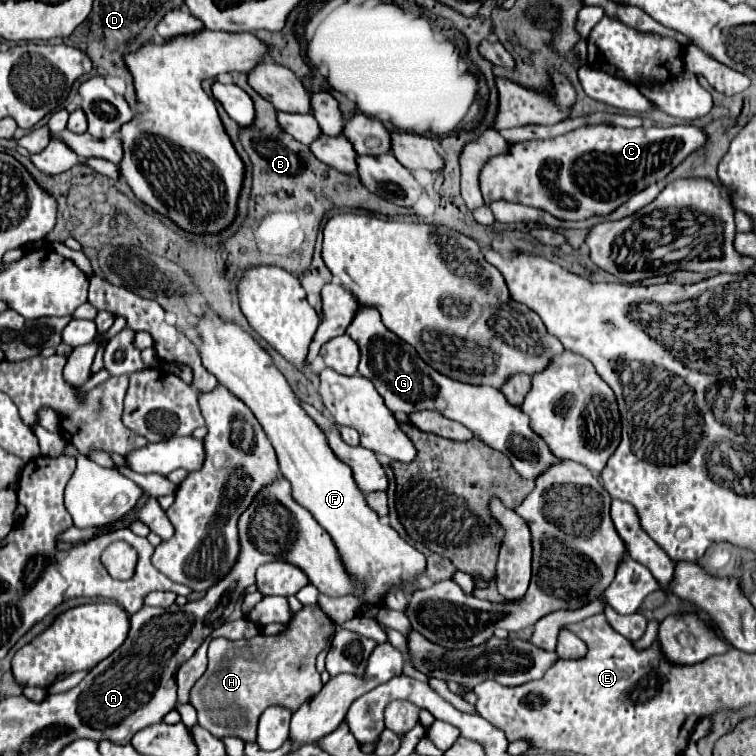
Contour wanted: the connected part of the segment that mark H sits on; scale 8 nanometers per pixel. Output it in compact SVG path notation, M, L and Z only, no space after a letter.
M304 605L294 613L284 631L274 637L256 635L252 639L228 641L212 639L208 647L208 669L192 687L190 705L198 711L198 725L212 735L256 739L256 725L262 711L270 705L284 705L296 711L304 699L316 695L322 687L316 671L316 655L324 649L326 637L334 631L334 623L316 605Z

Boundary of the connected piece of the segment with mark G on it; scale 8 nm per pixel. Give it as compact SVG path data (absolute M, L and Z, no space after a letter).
M360 305L358 315L354 317L346 333L358 343L362 353L358 373L374 383L376 391L384 397L384 403L392 413L402 411L406 415L412 415L416 411L430 409L442 413L448 419L460 421L474 435L478 435L480 441L508 455L514 469L524 479L536 479L548 467L562 463L562 459L556 457L550 447L532 431L530 419L528 415L524 415L522 409L512 407L504 399L504 395L492 387L472 387L460 381L452 381L446 375L440 375L438 371L428 367L410 345L406 345L402 339L396 337L396 333L384 327L376 309Z

